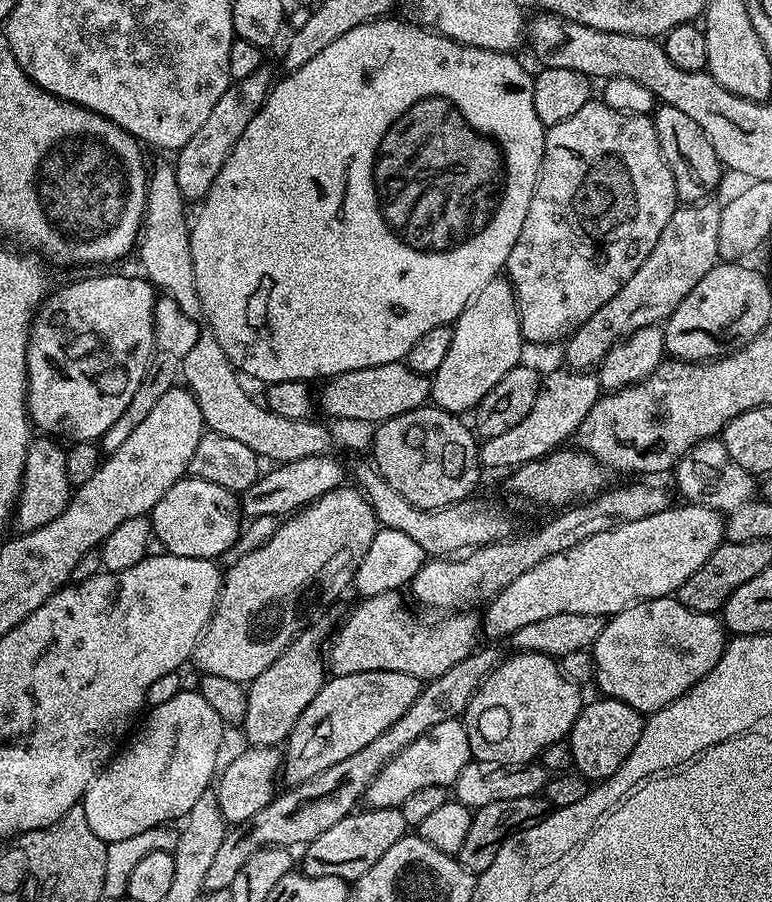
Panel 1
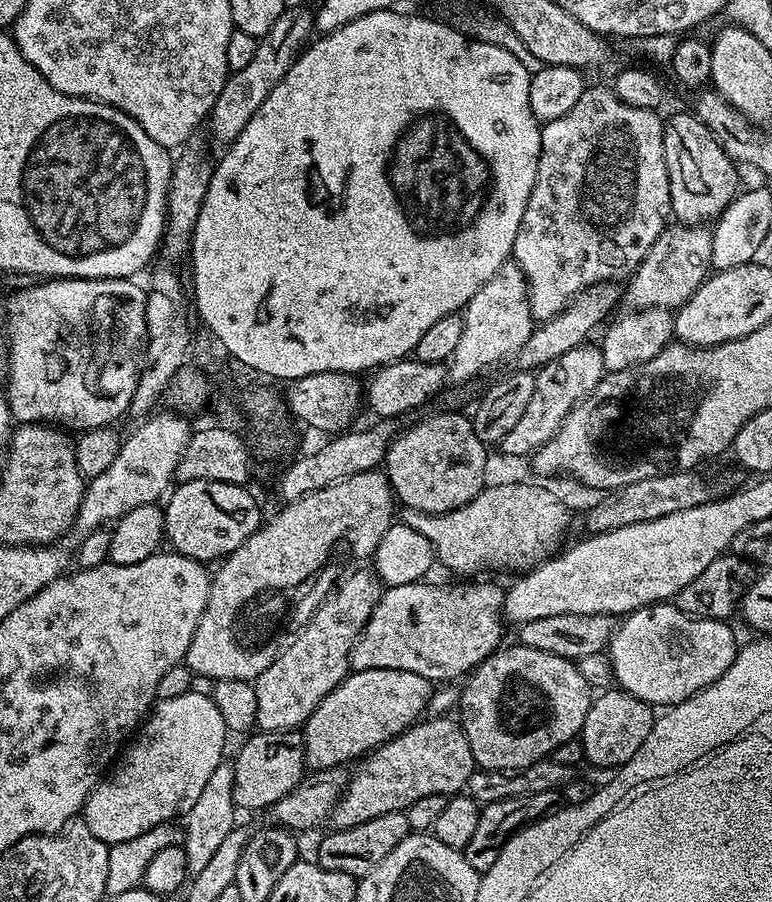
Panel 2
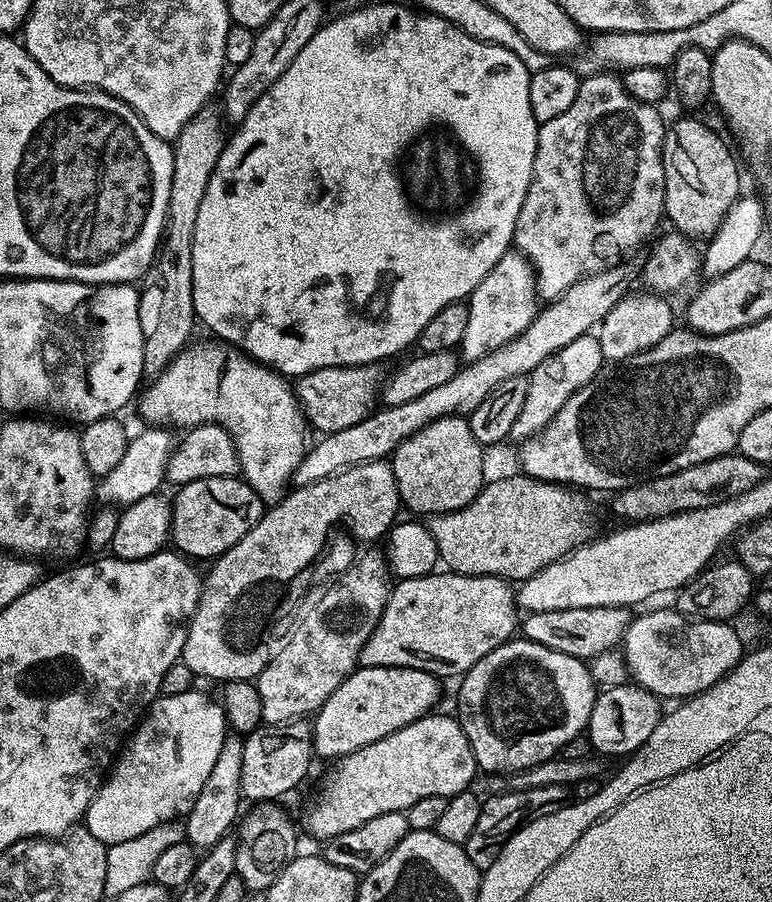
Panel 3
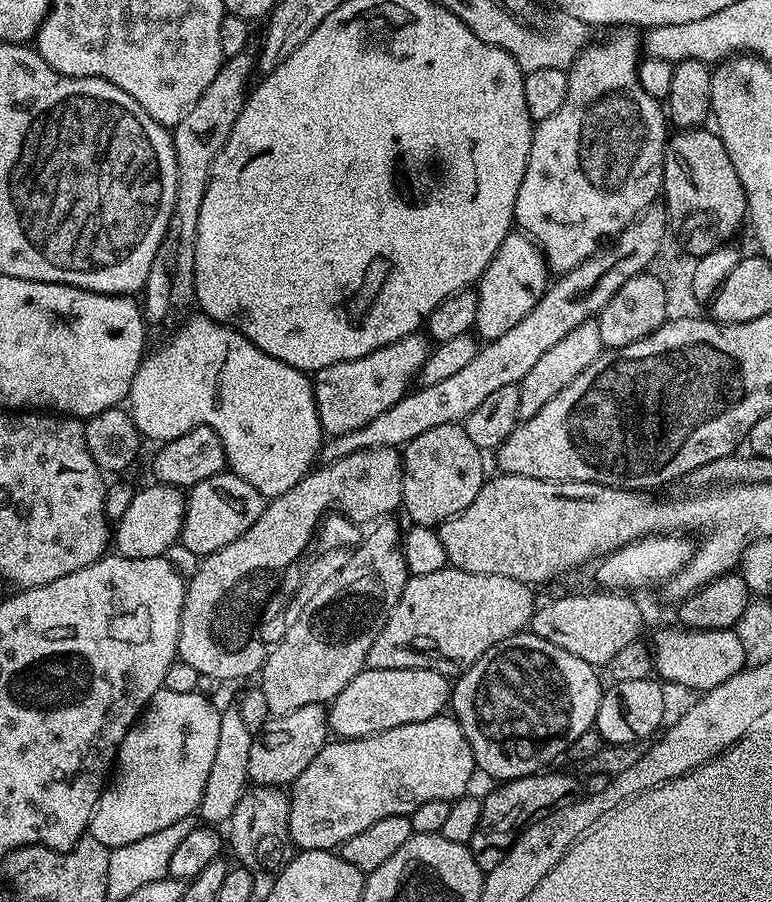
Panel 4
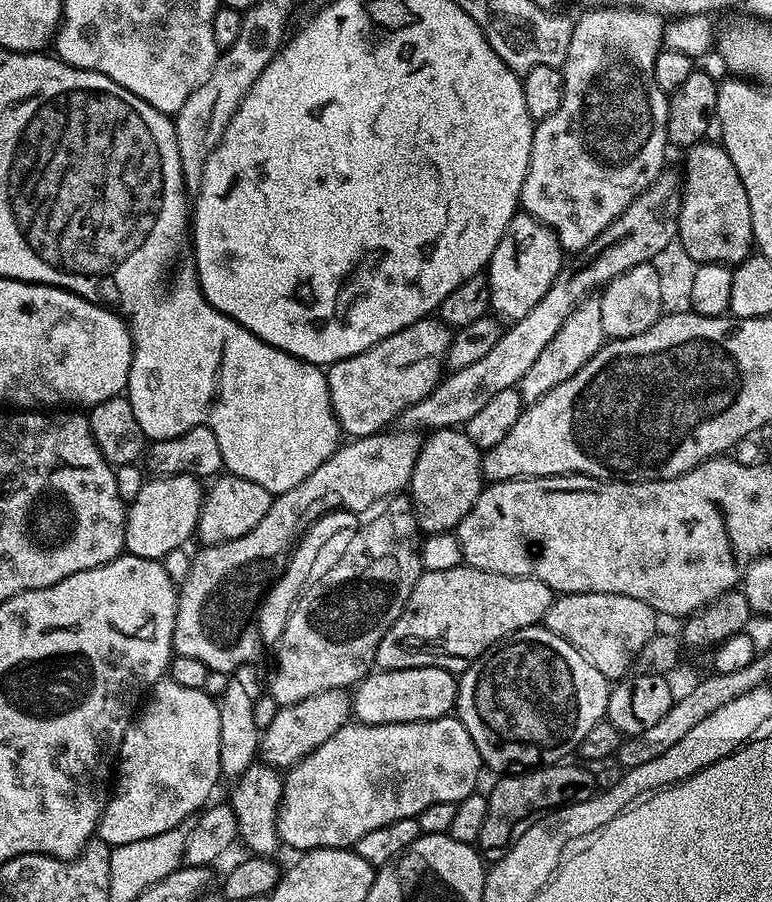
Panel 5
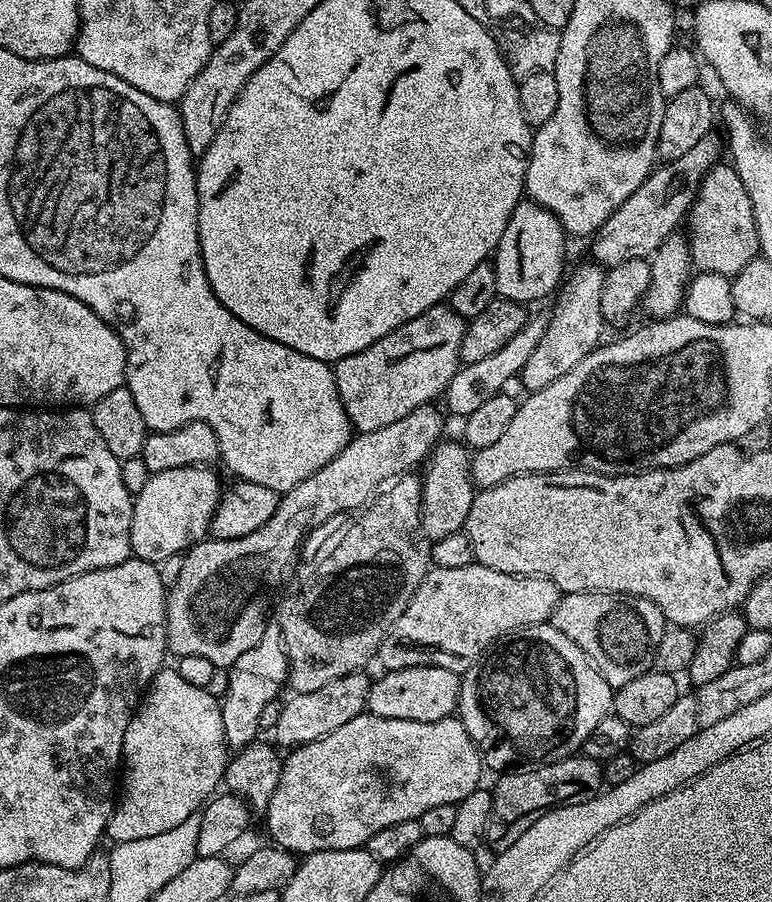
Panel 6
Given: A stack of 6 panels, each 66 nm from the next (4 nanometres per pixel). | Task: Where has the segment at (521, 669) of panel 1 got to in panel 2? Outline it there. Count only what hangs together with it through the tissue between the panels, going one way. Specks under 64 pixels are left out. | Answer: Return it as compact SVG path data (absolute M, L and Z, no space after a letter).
M516 642L513 643L513 648L507 648L507 646L501 647L499 650L487 656L479 666L473 668L470 675L467 677L464 692L459 693L458 696L458 723L461 728L464 729L466 738L470 742L470 750L474 754L477 765L481 769L488 769L491 772L505 772L515 773L523 768L530 767L532 763L536 763L539 760L551 757L555 748L563 746L567 740L574 741L581 735L583 730L583 722L586 720L586 714L590 710L592 701L594 699L594 692L589 684L586 682L586 678L582 678L582 674L576 669L575 663L566 658L562 658L558 654L546 654L546 650L534 650L533 648L527 648L525 644Z

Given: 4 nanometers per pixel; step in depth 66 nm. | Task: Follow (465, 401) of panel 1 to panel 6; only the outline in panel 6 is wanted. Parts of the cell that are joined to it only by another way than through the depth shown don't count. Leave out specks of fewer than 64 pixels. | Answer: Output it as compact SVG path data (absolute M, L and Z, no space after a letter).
M521 199L520 204L514 206L514 214L510 214L510 222L506 222L506 230L502 230L502 238L494 253L497 293L503 299L525 306L531 305L531 300L540 300L543 296L550 295L552 291L553 295L561 287L562 277L565 275L564 240L566 241L566 233L554 213L533 200Z

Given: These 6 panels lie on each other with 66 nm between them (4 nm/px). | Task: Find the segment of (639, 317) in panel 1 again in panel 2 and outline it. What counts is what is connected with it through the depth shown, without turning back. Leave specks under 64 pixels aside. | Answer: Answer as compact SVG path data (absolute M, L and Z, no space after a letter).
M669 223L658 234L654 246L631 273L628 288L623 289L622 300L629 309L645 308L679 309L698 290L710 272L712 233L707 227Z

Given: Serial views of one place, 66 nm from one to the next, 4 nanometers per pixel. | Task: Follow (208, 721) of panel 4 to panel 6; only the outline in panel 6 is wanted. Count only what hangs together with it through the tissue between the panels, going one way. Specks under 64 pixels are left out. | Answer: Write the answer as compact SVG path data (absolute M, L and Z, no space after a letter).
M165 666L161 668L158 675L148 684L147 688L144 689L144 695L140 697L139 704L136 705L136 711L132 713L132 717L130 718L130 722L126 726L126 734L124 735L124 741L122 742L122 750L124 751L124 755L122 757L122 776L124 772L124 784L122 780L122 787L119 789L118 792L118 799L115 801L112 814L108 818L108 827L106 829L106 836L107 839L116 844L121 844L122 842L134 842L137 838L150 838L153 834L162 834L165 830L170 830L173 826L178 826L184 821L186 818L190 818L191 816L197 815L203 809L204 805L208 803L210 797L221 787L222 781L224 779L224 768L228 765L228 761L230 759L230 749L227 744L224 742L224 727L222 726L222 714L220 713L220 705L221 701L219 699L216 700L212 697L213 693L206 688L199 688L198 686L190 686L190 682L185 682L182 678L182 674L178 674L176 672L175 667L172 666Z

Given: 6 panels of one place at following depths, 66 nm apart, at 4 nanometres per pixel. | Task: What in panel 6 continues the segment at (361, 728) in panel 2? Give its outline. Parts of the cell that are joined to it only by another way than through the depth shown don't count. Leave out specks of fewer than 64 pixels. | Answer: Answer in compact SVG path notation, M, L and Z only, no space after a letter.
M403 668L380 674L368 689L367 711L382 718L402 718L410 722L447 720L457 711L460 685L457 673L445 668Z

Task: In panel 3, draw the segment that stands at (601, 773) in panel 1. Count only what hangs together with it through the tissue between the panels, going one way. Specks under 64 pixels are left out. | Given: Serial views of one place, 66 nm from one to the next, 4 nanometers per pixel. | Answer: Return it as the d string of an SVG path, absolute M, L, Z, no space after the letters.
M629 682L624 685L614 686L613 688L604 688L597 695L592 713L588 719L586 737L593 744L595 751L601 757L620 756L627 758L632 753L637 752L654 734L654 726L658 726L662 715L661 701L652 692L647 692L635 682Z

